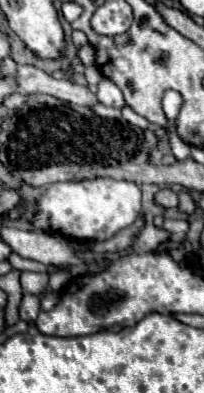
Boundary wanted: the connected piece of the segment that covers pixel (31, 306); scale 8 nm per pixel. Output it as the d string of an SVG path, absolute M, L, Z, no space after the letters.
M23 294L23 300L19 304L19 318L25 322L33 322L37 314L39 314L39 296Z

